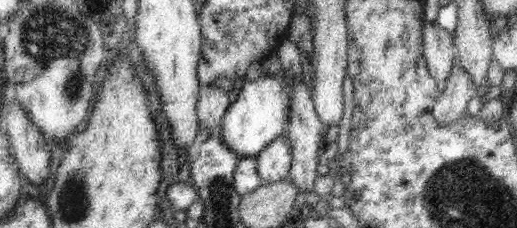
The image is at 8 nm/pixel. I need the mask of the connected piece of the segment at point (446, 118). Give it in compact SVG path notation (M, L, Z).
M459 61L454 62L452 74L448 76L446 88L442 90L433 106L433 118L438 125L450 126L456 123L466 111L468 101L477 94L477 86L463 70Z

